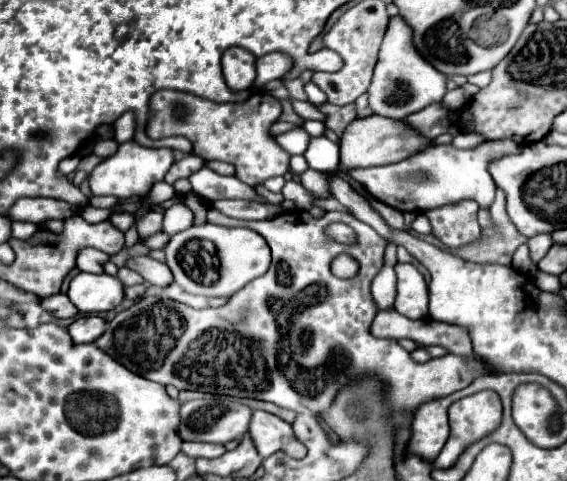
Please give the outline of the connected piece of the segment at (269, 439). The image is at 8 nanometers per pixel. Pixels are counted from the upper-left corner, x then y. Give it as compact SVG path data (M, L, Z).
M256 410L250 422L250 436L260 452L262 458L268 458L270 454L286 452L292 458L304 458L306 456L306 446L294 438L292 424L284 422L282 418Z

